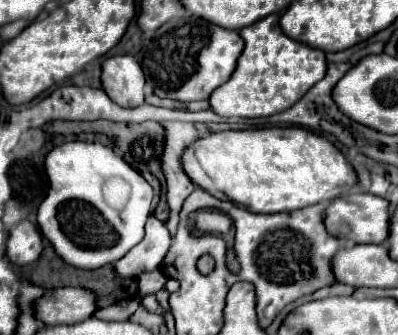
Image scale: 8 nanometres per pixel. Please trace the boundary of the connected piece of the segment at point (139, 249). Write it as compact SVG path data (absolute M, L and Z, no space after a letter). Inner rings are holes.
M150 216L146 222L144 240L132 248L124 258L120 258L114 268L120 276L140 276L140 272L152 272L162 266L168 248L172 246L172 236L164 222Z

